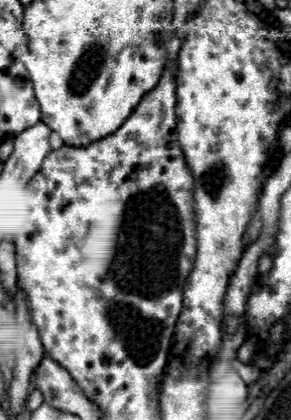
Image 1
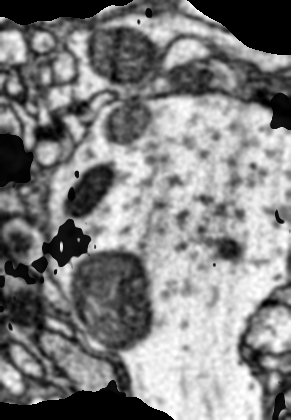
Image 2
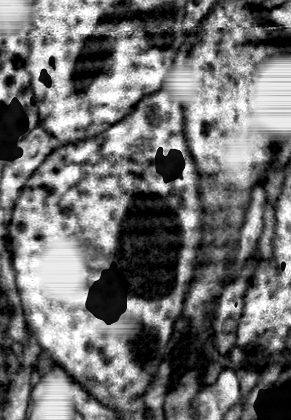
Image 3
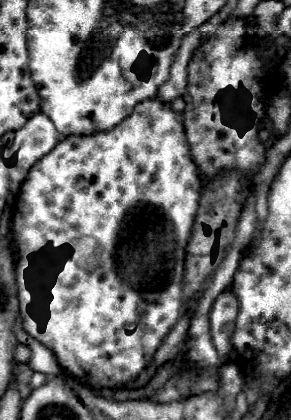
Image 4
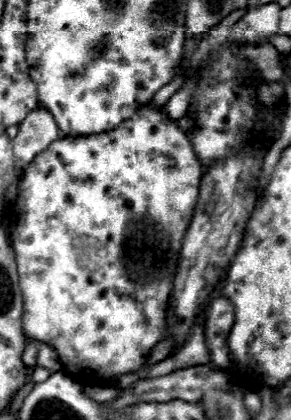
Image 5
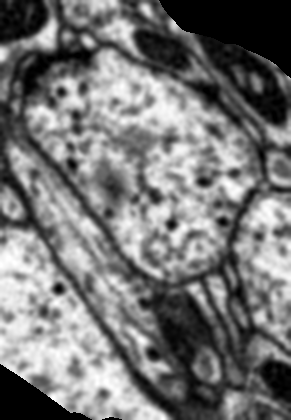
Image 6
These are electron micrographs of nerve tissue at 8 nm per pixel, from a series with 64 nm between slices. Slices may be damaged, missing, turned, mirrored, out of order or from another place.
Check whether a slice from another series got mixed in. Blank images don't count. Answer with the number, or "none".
2

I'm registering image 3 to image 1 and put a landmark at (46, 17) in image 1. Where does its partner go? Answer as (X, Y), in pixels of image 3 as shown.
(52, 21)

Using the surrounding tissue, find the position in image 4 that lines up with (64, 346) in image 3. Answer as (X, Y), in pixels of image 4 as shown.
(62, 342)

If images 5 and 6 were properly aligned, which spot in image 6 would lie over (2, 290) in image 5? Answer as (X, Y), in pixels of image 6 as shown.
(156, 46)

